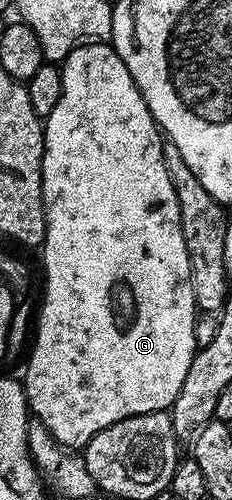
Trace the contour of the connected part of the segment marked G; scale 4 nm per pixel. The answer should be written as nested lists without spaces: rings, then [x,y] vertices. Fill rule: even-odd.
[[[109,43],[76,45],[65,57],[60,70],[63,95],[59,95],[55,111],[51,111],[51,115],[43,121],[45,154],[41,164],[41,190],[45,200],[45,302],[41,305],[41,318],[37,321],[37,342],[33,345],[29,366],[25,369],[23,388],[28,412],[41,421],[47,431],[51,431],[57,444],[70,451],[81,451],[96,433],[103,431],[103,427],[111,427],[111,423],[119,423],[123,419],[144,413],[160,413],[173,406],[179,395],[179,387],[183,387],[183,379],[187,379],[191,359],[198,350],[195,343],[195,323],[199,310],[191,287],[191,267],[187,243],[181,230],[179,203],[175,187],[171,187],[165,156],[161,150],[163,134],[153,120],[139,87],[135,87],[131,71],[127,71],[123,59],[119,59]]]

